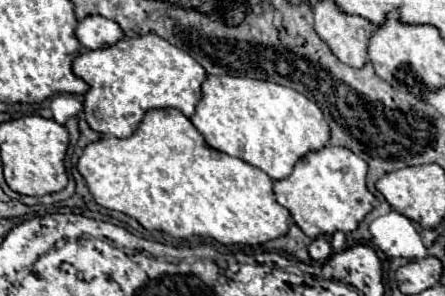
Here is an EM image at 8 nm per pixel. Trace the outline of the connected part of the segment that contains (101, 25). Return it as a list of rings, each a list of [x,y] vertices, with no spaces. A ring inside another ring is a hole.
[[[86,16],[84,20],[78,22],[74,36],[78,38],[78,42],[88,48],[108,48],[112,44],[116,44],[124,34],[120,30],[120,26],[116,26],[116,22],[104,18],[104,16]]]

